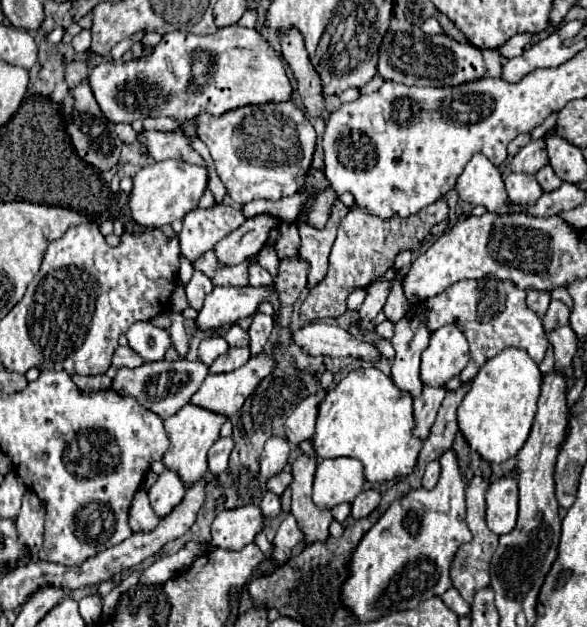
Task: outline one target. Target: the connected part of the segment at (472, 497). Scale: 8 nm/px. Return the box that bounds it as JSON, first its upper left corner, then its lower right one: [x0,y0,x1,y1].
[450,477,498,605]

